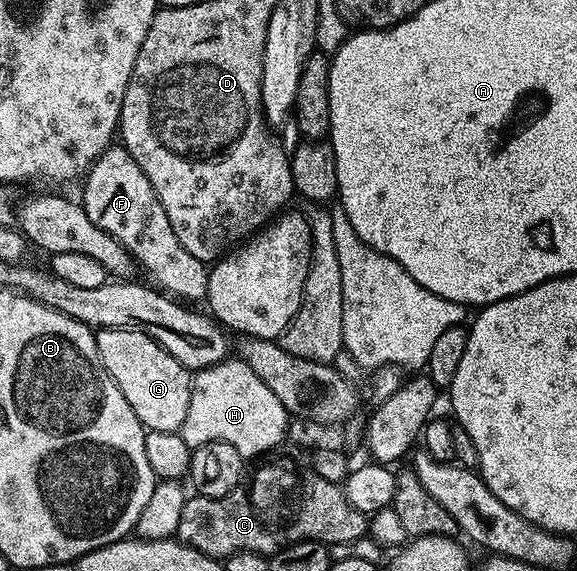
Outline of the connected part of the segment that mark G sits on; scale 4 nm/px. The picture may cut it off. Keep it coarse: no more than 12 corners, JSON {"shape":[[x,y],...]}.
{"shape":[[132,329],[97,355],[147,431],[180,432],[192,374]]}

